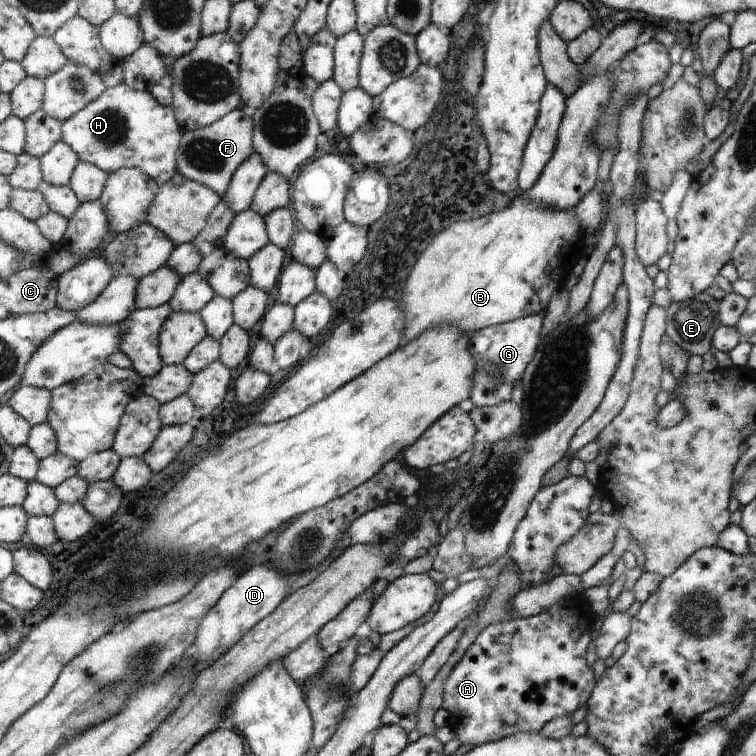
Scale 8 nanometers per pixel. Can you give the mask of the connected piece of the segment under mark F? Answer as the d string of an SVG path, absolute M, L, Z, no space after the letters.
M236 107L215 123L194 130L183 130L180 152L177 154L177 172L202 183L223 197L238 168L254 153L253 118L249 111Z

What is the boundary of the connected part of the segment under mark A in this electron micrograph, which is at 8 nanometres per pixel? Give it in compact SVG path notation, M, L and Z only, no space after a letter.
M582 590L534 616L510 618L485 626L444 679L442 708L448 710L450 723L459 735L457 738L470 746L482 746L517 732L539 733L550 721L578 714L578 710L588 704L598 682L598 670L590 666L590 636L596 617Z

